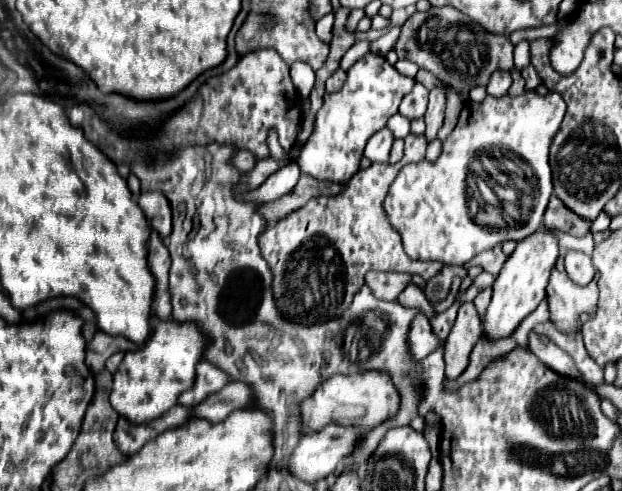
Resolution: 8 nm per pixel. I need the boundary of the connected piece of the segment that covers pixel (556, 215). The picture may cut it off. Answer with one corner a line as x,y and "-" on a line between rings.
552,196
542,224
546,228
568,232
572,236
584,236
584,234
590,232
592,222
580,220
580,216
576,216
576,212
572,212
570,208
564,208
564,202
560,202
558,196

